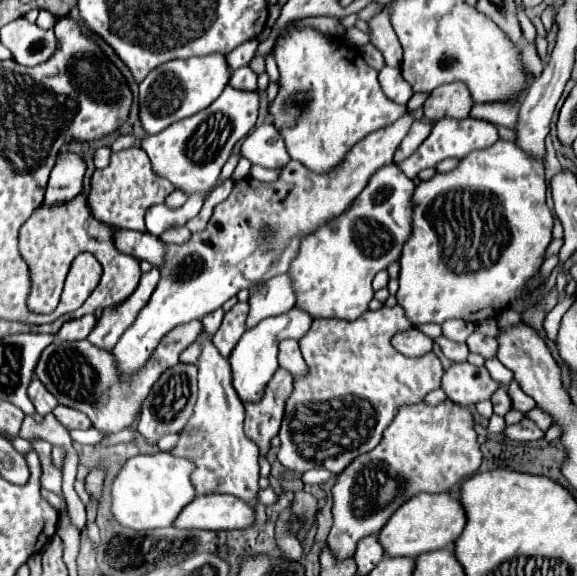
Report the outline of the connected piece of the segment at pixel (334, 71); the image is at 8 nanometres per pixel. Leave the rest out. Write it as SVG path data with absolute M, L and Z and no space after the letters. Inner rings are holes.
M289 26L287 32L275 42L273 56L281 74L279 94L269 108L273 116L273 126L281 132L291 160L305 164L313 172L331 170L343 160L343 156L351 150L353 144L357 144L361 138L375 132L377 128L391 126L407 112L405 106L389 100L383 94L377 80L377 70L367 66L359 52L351 50L339 38L327 38L311 26Z

